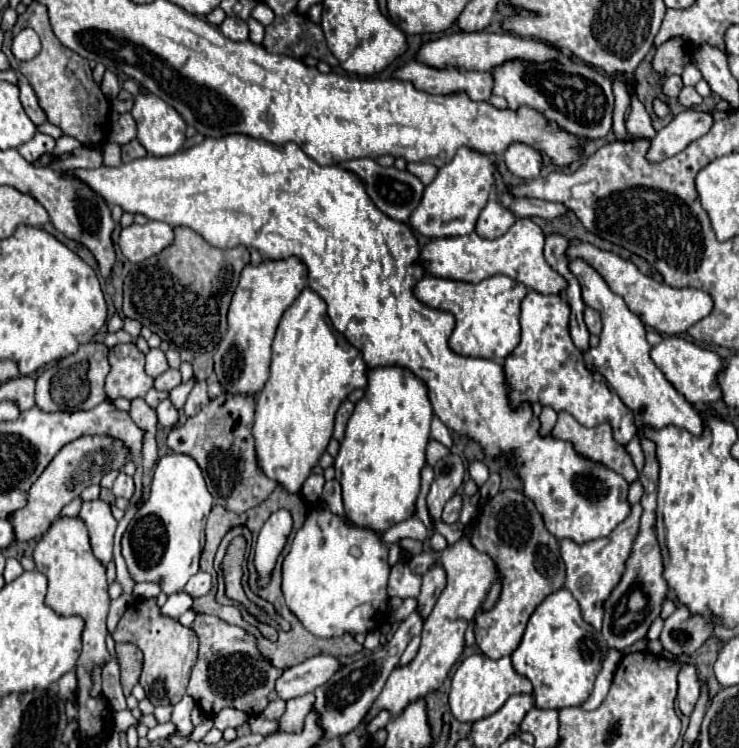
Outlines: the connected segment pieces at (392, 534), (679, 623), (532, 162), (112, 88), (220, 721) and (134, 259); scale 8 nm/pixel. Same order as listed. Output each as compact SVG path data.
M414 515L410 519L406 519L404 523L396 523L396 527L390 527L388 531L382 533L384 543L392 545L398 543L402 539L416 539L416 541L424 541L428 537L428 529L424 527L424 523Z
M680 605L666 621L660 635L660 643L666 651L694 653L712 635L712 625L700 615L692 615L684 605Z
M512 143L504 153L504 163L514 177L520 179L536 179L542 169L542 155L530 145Z
M107 70L103 76L100 88L103 94L107 95L106 97L114 99L120 92L121 85L117 76L113 72Z
M224 707L212 719L214 719L214 727L218 727L220 731L224 731L228 727L236 729L236 727L242 727L244 723L248 723L248 715L244 711L236 711L234 707Z
M148 221L146 225L128 225L120 231L118 245L130 263L140 263L172 243L172 227L162 221Z

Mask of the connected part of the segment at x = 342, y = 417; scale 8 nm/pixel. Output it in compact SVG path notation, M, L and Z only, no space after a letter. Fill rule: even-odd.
M346 399L346 401L340 405L338 413L336 413L336 423L334 423L334 439L342 441L342 437L344 437L344 429L346 429L346 421L350 419L352 411L354 411L354 403Z

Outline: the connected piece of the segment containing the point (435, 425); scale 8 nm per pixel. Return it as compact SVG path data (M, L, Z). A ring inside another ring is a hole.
M438 417L432 419L432 431L430 431L430 437L436 439L438 443L442 443L442 445L448 447L448 449L452 447L452 435L450 435L448 427L446 427Z

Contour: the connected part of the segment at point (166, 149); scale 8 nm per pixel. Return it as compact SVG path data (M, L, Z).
M140 87L134 97L132 117L138 125L138 141L150 155L164 157L182 149L186 141L184 119L146 87Z

